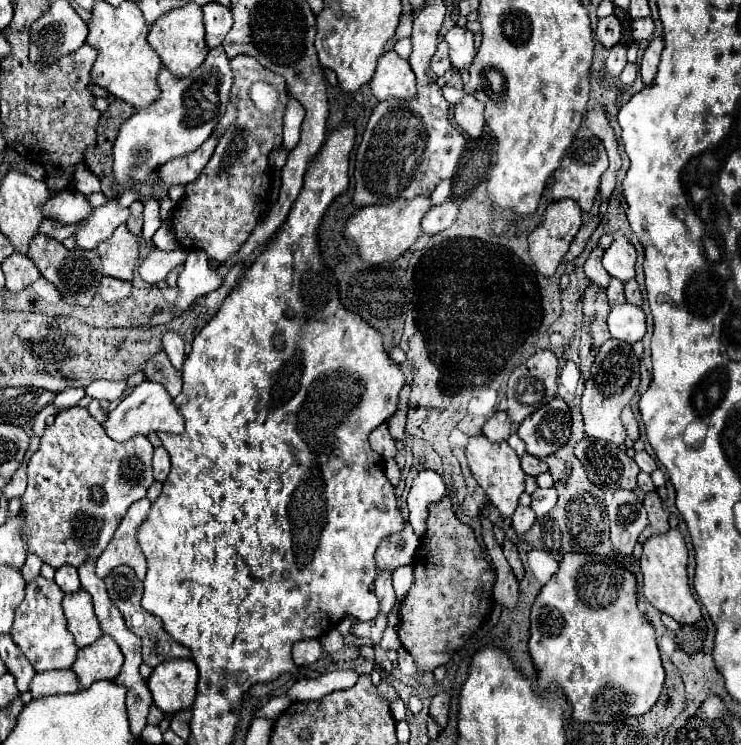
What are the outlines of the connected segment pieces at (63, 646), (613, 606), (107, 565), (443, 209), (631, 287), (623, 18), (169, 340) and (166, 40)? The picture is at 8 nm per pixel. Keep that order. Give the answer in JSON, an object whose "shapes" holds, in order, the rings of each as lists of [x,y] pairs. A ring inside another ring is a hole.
{"shapes":[[[[38,576],[26,586],[26,598],[16,608],[16,618],[14,618],[10,636],[14,644],[22,650],[22,654],[28,658],[28,662],[34,666],[36,672],[70,668],[72,662],[76,660],[78,648],[66,626],[66,618],[62,612],[62,598],[64,594],[54,584],[54,580],[46,580]]],[[[566,554],[560,562],[560,570],[536,596],[530,622],[530,656],[538,672],[538,690],[560,688],[572,704],[574,720],[612,722],[646,714],[656,704],[664,686],[664,668],[656,646],[656,634],[638,610],[634,574],[616,560],[596,554]]],[[[142,498],[140,502],[134,502],[128,508],[112,542],[106,546],[106,550],[100,554],[100,558],[96,562],[96,576],[98,578],[106,578],[108,572],[120,564],[132,566],[140,580],[146,576],[146,558],[138,548],[136,528],[148,516],[148,510],[150,510],[148,498]]],[[[448,198],[444,204],[434,206],[432,210],[428,210],[428,214],[424,214],[422,232],[424,234],[438,234],[438,232],[446,230],[448,226],[452,226],[456,216],[458,216],[458,202]]],[[[630,280],[630,282],[624,284],[624,288],[626,288],[626,300],[630,304],[634,304],[634,306],[642,306],[642,294],[640,294],[638,282],[636,280]]],[[[615,7],[615,15],[619,18],[622,26],[622,36],[620,42],[626,46],[629,46],[634,40],[631,33],[631,20],[627,16],[626,11]]],[[[166,332],[164,334],[164,352],[170,358],[172,366],[176,370],[182,370],[184,364],[184,342],[176,332]]],[[[188,2],[182,8],[174,8],[168,10],[166,14],[162,14],[152,26],[150,26],[150,34],[148,34],[148,42],[150,46],[160,54],[164,66],[176,74],[176,76],[186,76],[192,70],[196,70],[200,66],[200,62],[204,62],[206,54],[208,54],[208,46],[204,42],[204,20],[202,20],[202,8]]]]}

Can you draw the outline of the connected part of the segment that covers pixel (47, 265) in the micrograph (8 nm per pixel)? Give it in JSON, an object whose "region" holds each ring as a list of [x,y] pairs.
{"region":[[[36,234],[34,240],[30,242],[28,258],[36,264],[40,274],[56,286],[56,290],[64,298],[72,298],[80,306],[88,306],[98,292],[98,284],[102,278],[102,266],[100,266],[100,254],[98,250],[68,250],[62,242],[46,236],[46,234]]]}

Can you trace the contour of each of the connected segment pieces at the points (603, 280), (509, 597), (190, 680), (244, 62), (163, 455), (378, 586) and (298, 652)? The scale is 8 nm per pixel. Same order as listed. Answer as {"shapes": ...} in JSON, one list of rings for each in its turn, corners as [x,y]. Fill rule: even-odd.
{"shapes":[[[[596,246],[596,248],[592,250],[592,254],[588,256],[586,264],[584,264],[584,274],[586,274],[586,278],[588,278],[592,284],[596,284],[598,288],[606,288],[606,286],[608,286],[608,280],[610,280],[610,276],[606,274],[606,270],[604,270],[604,266],[602,266],[602,254],[604,254],[604,250],[602,250],[600,246]]],[[[482,518],[482,538],[488,550],[488,556],[492,558],[492,564],[496,568],[496,584],[494,584],[494,598],[500,606],[512,610],[518,604],[518,580],[508,566],[502,548],[496,544],[494,534],[492,534],[492,524],[488,518]]],[[[174,658],[156,666],[146,680],[154,704],[164,714],[190,708],[196,696],[198,668],[190,658]]],[[[236,56],[232,58],[230,64],[234,70],[234,88],[230,94],[228,110],[218,124],[218,134],[220,134],[218,146],[210,162],[204,166],[202,174],[194,182],[186,184],[186,194],[172,212],[172,228],[178,242],[188,250],[194,250],[194,248],[204,250],[216,262],[226,262],[232,254],[236,254],[236,250],[240,250],[248,234],[254,230],[254,226],[262,218],[262,214],[254,214],[254,210],[256,210],[256,204],[262,204],[270,194],[272,182],[270,182],[268,154],[274,148],[282,146],[282,114],[288,102],[284,77],[264,68],[260,62],[256,62],[256,58]]],[[[162,446],[154,448],[152,466],[154,466],[154,478],[156,478],[158,482],[164,482],[164,478],[166,478],[168,472],[170,472],[170,456],[168,456],[168,452],[166,452]]],[[[378,570],[374,580],[374,594],[380,600],[380,614],[390,614],[390,610],[396,604],[396,596],[392,590],[392,572],[390,570]]],[[[310,638],[310,640],[300,640],[296,642],[296,646],[292,648],[292,656],[294,656],[294,664],[296,666],[308,666],[312,662],[316,662],[322,656],[322,642],[320,638]]]]}

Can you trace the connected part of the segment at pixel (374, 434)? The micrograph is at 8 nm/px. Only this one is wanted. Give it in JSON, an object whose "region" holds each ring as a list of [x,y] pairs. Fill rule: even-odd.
{"region":[[[384,422],[382,426],[378,426],[376,430],[370,432],[370,438],[368,438],[372,450],[376,450],[382,458],[394,458],[396,456],[396,444],[388,432],[388,424]]]}

